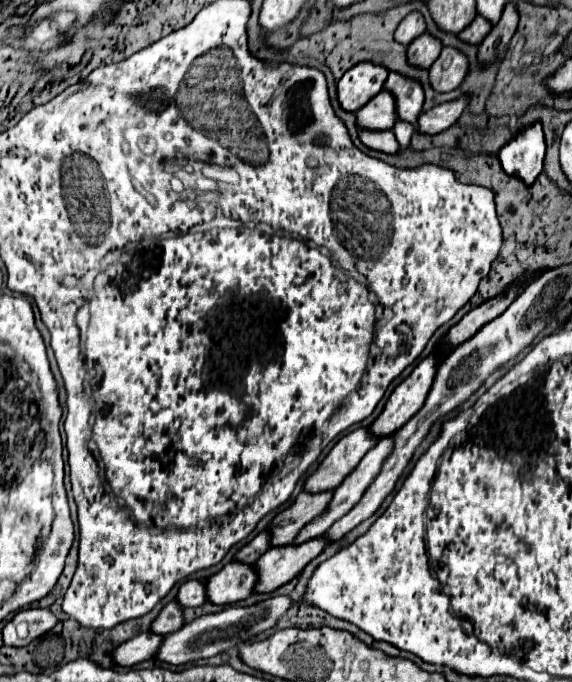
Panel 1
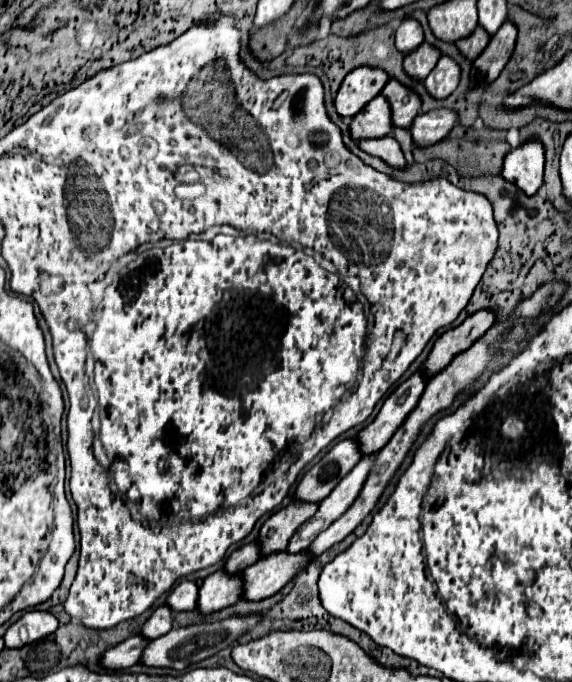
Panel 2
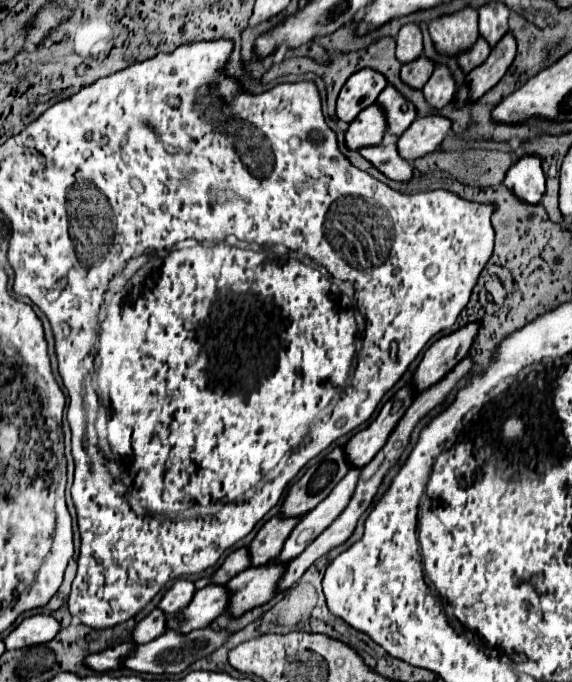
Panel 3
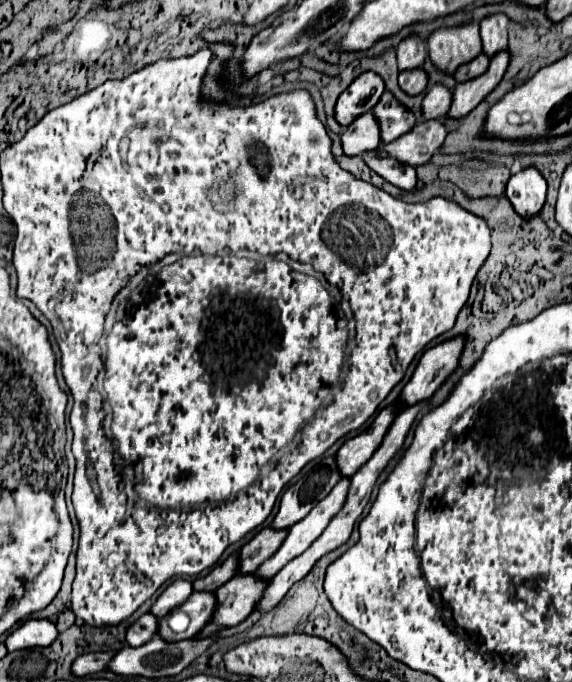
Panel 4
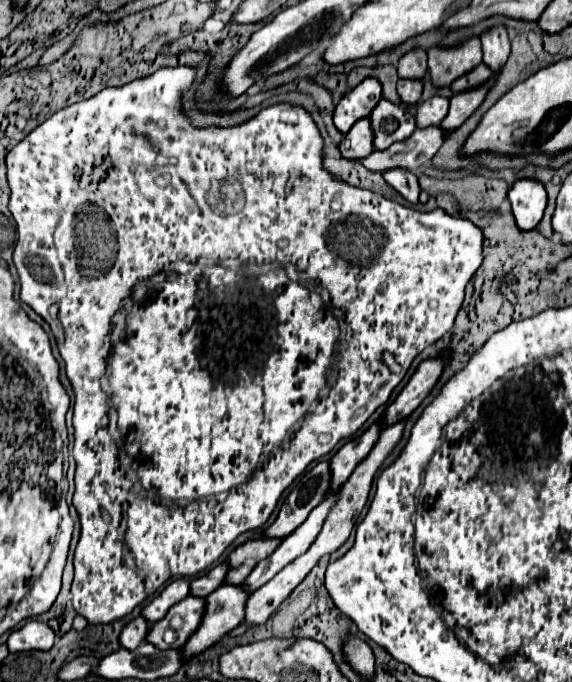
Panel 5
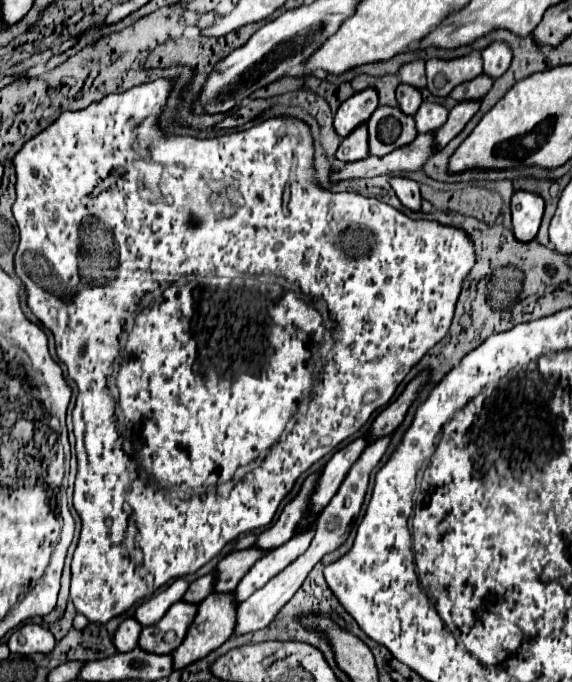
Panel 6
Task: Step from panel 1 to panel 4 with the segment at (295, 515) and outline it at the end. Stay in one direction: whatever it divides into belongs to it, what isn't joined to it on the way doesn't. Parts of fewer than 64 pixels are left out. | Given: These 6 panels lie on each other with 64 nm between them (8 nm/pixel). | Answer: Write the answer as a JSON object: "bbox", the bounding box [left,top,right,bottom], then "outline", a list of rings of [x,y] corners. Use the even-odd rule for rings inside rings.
{"bbox":[240,526,288,574],"outline":[[[272,526],[262,528],[246,546],[240,550],[240,572],[242,574],[252,574],[256,568],[272,558],[278,548],[282,546],[284,538],[288,536],[288,528],[284,530],[274,530]]]}

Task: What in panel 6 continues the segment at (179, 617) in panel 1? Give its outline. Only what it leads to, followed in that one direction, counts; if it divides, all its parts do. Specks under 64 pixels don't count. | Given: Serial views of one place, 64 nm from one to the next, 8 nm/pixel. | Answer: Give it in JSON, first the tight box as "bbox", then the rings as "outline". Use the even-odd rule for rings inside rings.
{"bbox":[114,618,142,652],"outline":[[[126,618],[126,620],[120,624],[120,628],[116,630],[116,634],[114,634],[114,644],[116,644],[118,652],[134,650],[134,648],[138,646],[140,632],[142,632],[140,622],[134,620],[134,618]]]}

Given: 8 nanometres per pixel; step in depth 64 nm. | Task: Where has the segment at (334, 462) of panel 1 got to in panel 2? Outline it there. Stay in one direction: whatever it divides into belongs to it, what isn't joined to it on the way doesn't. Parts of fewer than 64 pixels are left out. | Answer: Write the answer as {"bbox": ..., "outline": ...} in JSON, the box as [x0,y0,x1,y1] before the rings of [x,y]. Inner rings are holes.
{"bbox":[296,438,360,502],"outline":[[[358,438],[340,440],[318,464],[314,464],[298,482],[296,498],[306,502],[322,502],[336,484],[358,464],[360,456]]]}

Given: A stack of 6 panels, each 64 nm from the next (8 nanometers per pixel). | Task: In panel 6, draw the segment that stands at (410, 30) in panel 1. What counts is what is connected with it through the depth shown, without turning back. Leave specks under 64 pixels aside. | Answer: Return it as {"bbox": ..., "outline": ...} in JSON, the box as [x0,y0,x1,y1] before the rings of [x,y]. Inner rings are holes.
{"bbox":[398,58,426,88],"outline":[[[418,58],[418,60],[412,60],[408,64],[404,64],[398,72],[400,80],[404,84],[410,84],[410,86],[416,86],[416,88],[424,88],[426,86],[426,72],[424,72],[424,60]]]}

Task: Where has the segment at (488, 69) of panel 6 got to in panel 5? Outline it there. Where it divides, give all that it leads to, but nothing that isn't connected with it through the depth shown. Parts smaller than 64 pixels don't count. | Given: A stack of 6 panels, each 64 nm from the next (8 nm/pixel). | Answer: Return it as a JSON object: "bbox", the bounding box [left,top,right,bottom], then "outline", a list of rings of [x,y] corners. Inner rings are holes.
{"bbox":[482,24,510,72],"outline":[[[496,24],[494,28],[482,32],[482,52],[484,52],[484,62],[494,72],[496,68],[502,68],[506,64],[510,52],[510,40],[502,24]]]}

